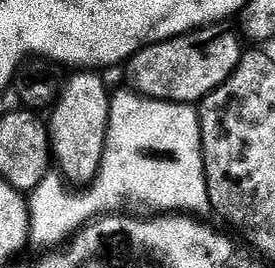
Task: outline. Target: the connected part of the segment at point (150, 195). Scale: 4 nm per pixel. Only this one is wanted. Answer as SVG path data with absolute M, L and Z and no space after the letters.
M137 91L129 92L115 92L110 98L110 126L106 136L106 150L102 156L102 165L98 168L98 175L89 182L88 187L83 188L86 190L83 193L69 193L63 174L51 171L29 194L30 229L38 229L38 237L42 237L42 217L50 217L50 237L61 237L65 242L71 234L83 228L87 219L97 218L106 210L121 210L118 208L122 205L122 197L126 201L143 201L150 211L189 211L194 215L211 212L206 172L202 162L199 110L193 104L179 105L172 101L155 101L153 97L143 97Z

